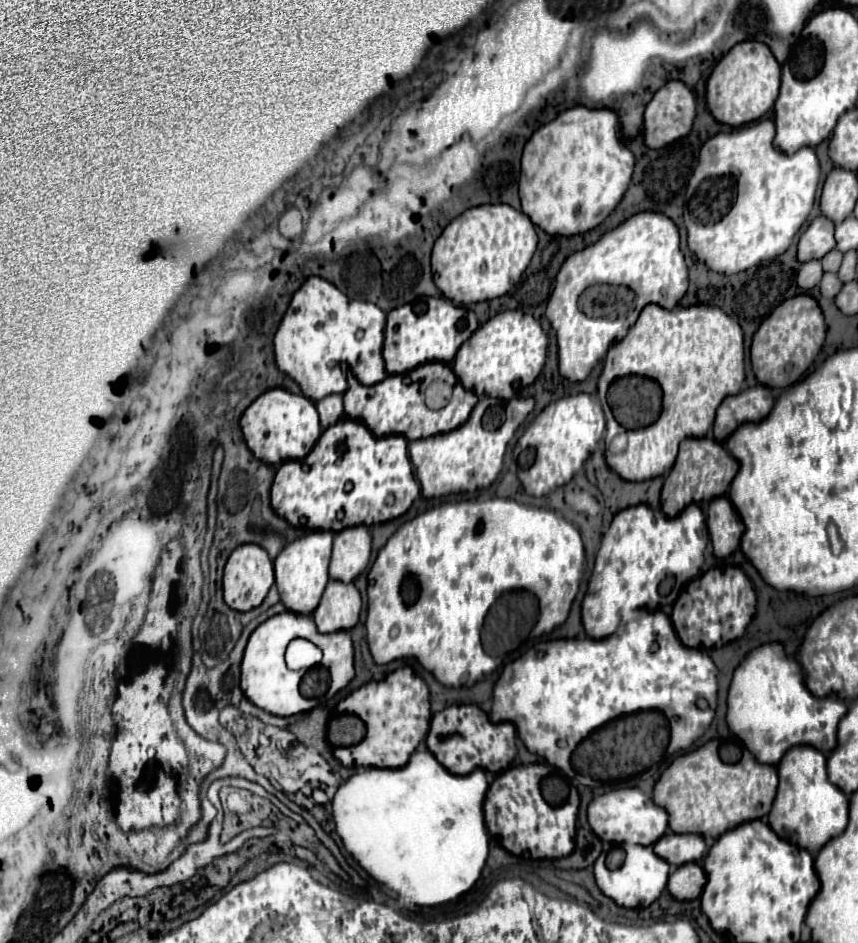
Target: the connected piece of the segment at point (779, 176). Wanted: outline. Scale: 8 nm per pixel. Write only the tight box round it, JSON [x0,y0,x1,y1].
[687,120,819,274]

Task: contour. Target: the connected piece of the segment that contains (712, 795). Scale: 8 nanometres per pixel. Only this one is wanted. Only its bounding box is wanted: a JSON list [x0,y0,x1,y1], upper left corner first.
[653,739,778,838]

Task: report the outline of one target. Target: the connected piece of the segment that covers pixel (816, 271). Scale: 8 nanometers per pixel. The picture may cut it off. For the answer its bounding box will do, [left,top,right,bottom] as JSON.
[797,260,823,290]

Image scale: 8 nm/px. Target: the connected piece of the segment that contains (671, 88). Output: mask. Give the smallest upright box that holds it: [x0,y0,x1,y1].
[645,82,695,148]

